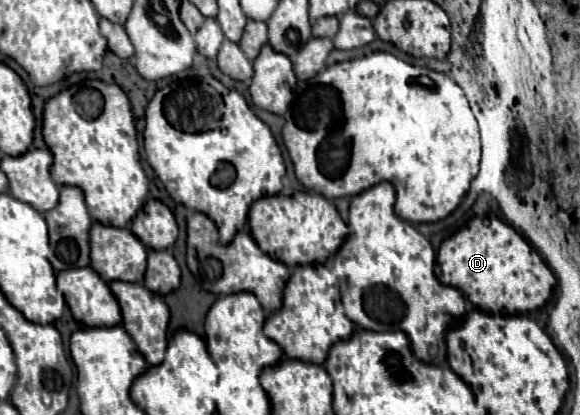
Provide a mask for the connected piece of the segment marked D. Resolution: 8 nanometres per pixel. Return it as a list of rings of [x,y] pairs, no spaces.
[[[475,216],[465,228],[443,240],[435,272],[441,272],[441,284],[457,288],[473,306],[489,314],[523,314],[541,308],[557,284],[535,248],[495,216]]]

